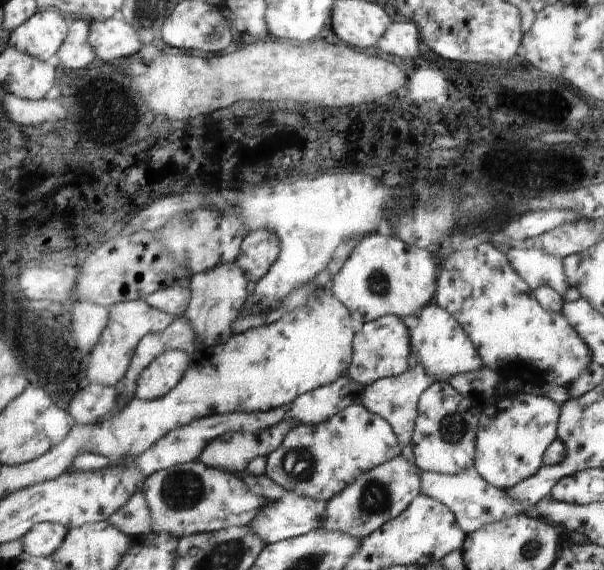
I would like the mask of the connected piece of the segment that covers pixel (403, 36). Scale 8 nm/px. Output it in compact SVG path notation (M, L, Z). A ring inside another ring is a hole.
M398 18L393 24L389 24L375 46L386 56L393 54L401 58L411 58L419 52L419 46L423 44L417 25L409 20Z

